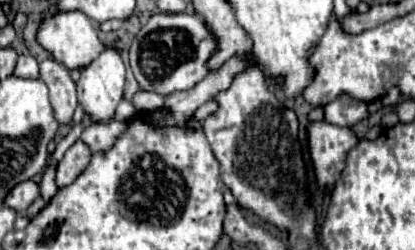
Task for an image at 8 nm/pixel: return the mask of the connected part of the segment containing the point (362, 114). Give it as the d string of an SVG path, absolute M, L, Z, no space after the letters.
M341 95L325 105L325 121L339 127L355 127L359 121L369 117L367 103L357 101L349 95Z

